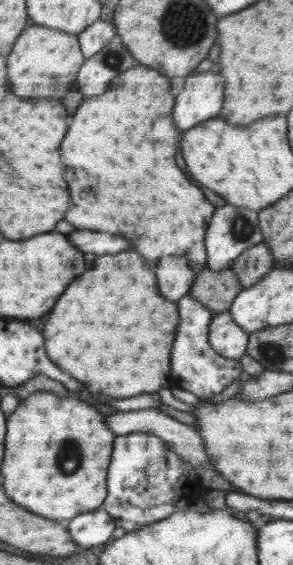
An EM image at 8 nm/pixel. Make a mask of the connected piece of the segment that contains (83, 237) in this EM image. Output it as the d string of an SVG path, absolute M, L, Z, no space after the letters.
M75 231L69 235L73 245L77 245L85 253L119 253L131 247L131 243L125 237L109 235L109 233L97 233L97 231Z

